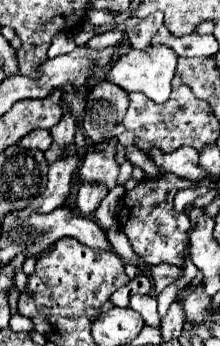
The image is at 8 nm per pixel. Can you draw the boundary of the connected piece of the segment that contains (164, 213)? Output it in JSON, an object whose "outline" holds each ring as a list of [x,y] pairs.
{"outline":[[[161,174],[159,178],[141,182],[137,188],[129,190],[123,198],[123,208],[119,212],[119,226],[129,238],[133,250],[145,258],[147,264],[155,266],[161,262],[175,264],[183,268],[185,246],[189,242],[189,216],[185,212],[177,214],[173,210],[173,198],[183,188],[197,186],[191,180],[183,180],[173,174]]]}

